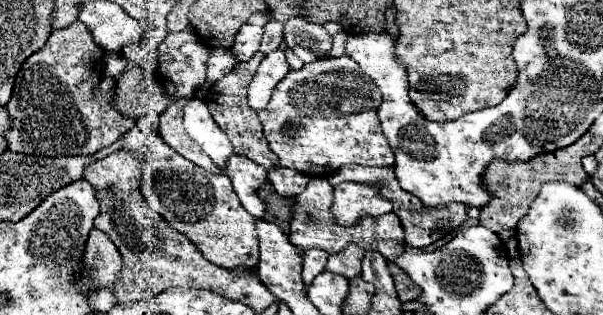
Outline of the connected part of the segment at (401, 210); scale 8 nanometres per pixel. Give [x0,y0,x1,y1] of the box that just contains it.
[329,165,467,247]

